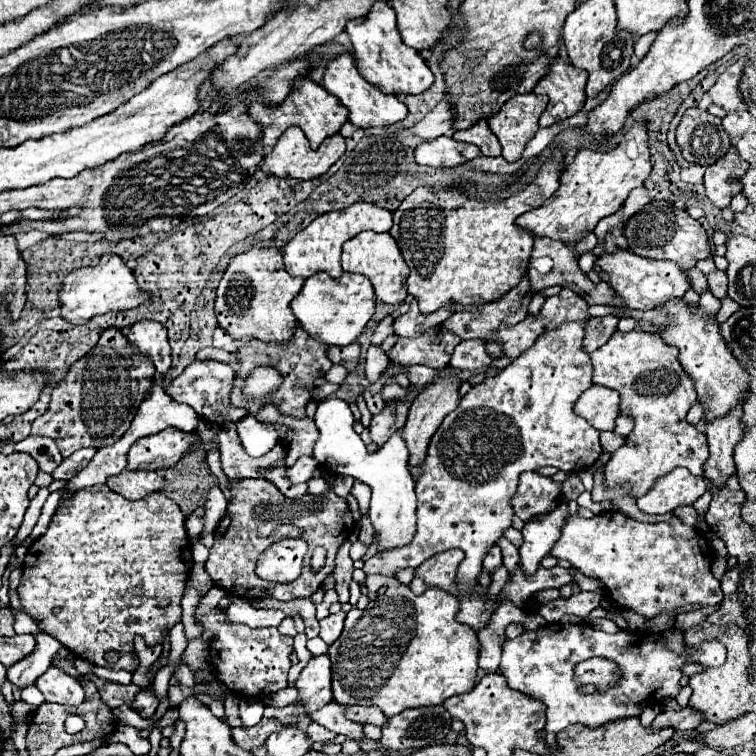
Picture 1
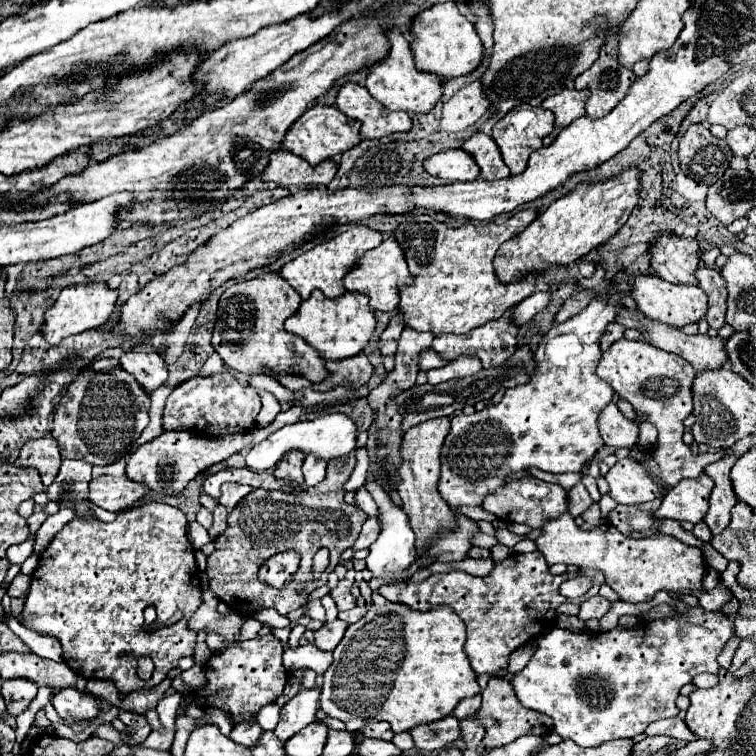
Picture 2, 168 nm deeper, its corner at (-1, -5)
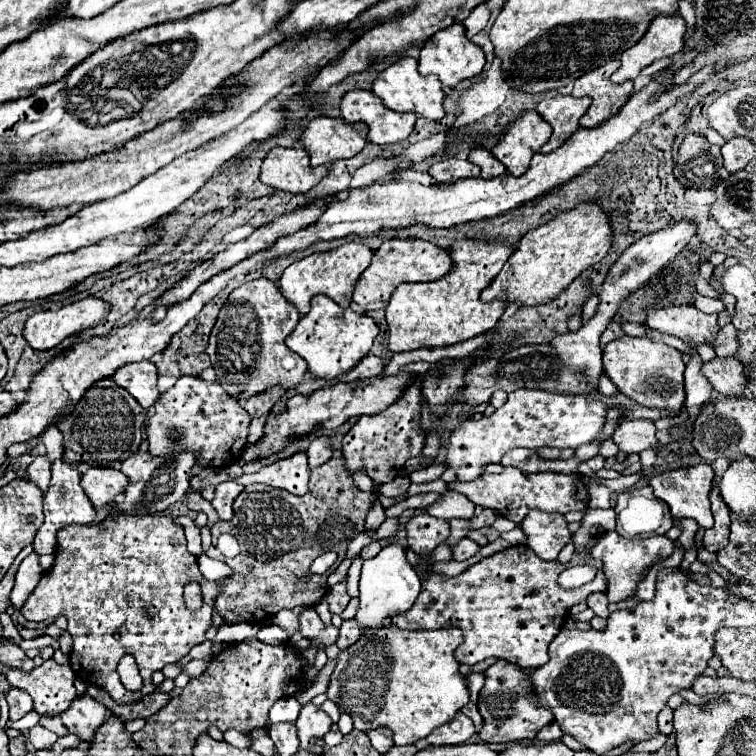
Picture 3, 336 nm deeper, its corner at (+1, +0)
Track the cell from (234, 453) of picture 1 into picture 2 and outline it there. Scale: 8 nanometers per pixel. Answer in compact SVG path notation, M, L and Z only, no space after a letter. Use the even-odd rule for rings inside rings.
M227 482L227 484L221 486L221 498L219 498L219 502L231 512L231 510L237 506L237 502L239 502L241 498L245 498L251 490L253 490L251 486L235 484L235 482Z

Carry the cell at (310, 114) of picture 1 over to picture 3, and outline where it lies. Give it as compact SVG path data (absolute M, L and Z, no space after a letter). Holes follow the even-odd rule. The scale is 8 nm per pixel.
M317 117L303 131L301 143L309 153L313 167L327 165L357 155L367 143L367 125L347 125L341 119Z

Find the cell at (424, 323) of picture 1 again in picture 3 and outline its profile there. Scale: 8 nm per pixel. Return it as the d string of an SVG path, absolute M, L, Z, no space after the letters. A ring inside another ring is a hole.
M415 381L391 407L377 415L361 417L357 425L353 425L351 431L343 437L341 451L345 459L345 469L349 473L365 471L371 477L373 485L379 487L399 477L403 473L405 461L409 457L417 457L423 449L423 443L425 429L421 425L421 385Z

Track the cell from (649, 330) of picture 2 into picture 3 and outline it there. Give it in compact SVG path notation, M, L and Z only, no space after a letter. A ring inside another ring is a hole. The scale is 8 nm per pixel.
M715 357L707 365L703 365L703 375L709 379L713 389L725 397L741 397L747 387L745 367L735 357Z

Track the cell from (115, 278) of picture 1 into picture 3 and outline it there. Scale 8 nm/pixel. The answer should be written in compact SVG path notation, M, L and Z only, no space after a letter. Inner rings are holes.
M85 297L73 305L61 307L55 313L35 313L27 319L23 327L23 337L35 351L49 351L57 347L65 337L95 327L107 317L107 313L109 303L95 297Z

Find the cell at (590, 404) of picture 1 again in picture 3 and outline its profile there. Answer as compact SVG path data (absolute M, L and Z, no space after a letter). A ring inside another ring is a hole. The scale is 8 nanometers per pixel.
M645 419L621 421L611 439L625 453L641 453L643 449L653 449L653 447L659 449L661 447L661 443L655 437L655 425Z

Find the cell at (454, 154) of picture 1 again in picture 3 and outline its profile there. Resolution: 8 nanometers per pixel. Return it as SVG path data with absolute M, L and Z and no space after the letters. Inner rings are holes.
M457 157L443 159L439 163L433 163L429 169L429 175L433 177L435 185L445 185L445 183L455 183L457 179L467 179L467 177L479 177L481 169L469 161L461 161Z

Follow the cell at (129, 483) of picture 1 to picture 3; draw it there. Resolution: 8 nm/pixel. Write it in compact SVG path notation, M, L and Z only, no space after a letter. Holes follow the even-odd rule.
M89 467L81 475L81 487L95 507L113 503L113 499L123 493L127 483L129 479L125 479L121 471L109 467Z

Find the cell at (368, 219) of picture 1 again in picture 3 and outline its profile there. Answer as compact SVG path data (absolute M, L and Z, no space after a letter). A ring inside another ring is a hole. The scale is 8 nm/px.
M345 243L331 253L317 253L317 255L305 257L301 261L295 261L283 271L283 275L279 279L281 295L285 295L285 299L289 303L293 303L301 315L309 313L311 299L315 295L327 295L337 305L349 307L353 287L357 285L357 279L363 275L365 267L369 267L371 257L373 257L373 251L367 249L363 243Z

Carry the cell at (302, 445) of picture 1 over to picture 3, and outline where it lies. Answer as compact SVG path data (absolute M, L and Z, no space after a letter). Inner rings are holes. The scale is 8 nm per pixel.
M295 453L293 457L279 459L267 467L263 467L259 473L243 475L237 479L241 485L249 483L265 483L277 489L285 489L293 495L305 495L307 483L309 483L309 467L307 467L307 455Z

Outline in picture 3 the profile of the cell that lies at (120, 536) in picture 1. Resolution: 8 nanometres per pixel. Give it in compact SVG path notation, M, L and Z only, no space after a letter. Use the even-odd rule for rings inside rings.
M165 513L143 517L121 515L119 519L109 517L103 527L73 525L61 529L57 535L55 565L41 577L37 589L23 605L21 613L27 621L35 623L63 615L69 623L69 633L73 637L69 665L73 667L75 675L85 683L103 687L117 703L135 703L157 689L151 681L151 675L155 671L161 671L169 663L179 663L191 651L191 647L205 641L205 631L211 627L211 613L217 595L219 585L201 575L197 567L197 557L187 551L185 533L183 529L177 529L173 517ZM191 579L201 585L203 607L199 611L187 611L185 607L183 587ZM123 655L133 655L139 665L143 677L143 689L139 693L127 691L119 681L117 665Z

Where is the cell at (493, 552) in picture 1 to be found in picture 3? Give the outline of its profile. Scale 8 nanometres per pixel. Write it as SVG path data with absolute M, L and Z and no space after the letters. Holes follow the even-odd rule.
M461 539L455 547L453 547L453 559L455 561L465 561L469 557L473 557L479 551L479 545L471 539Z

